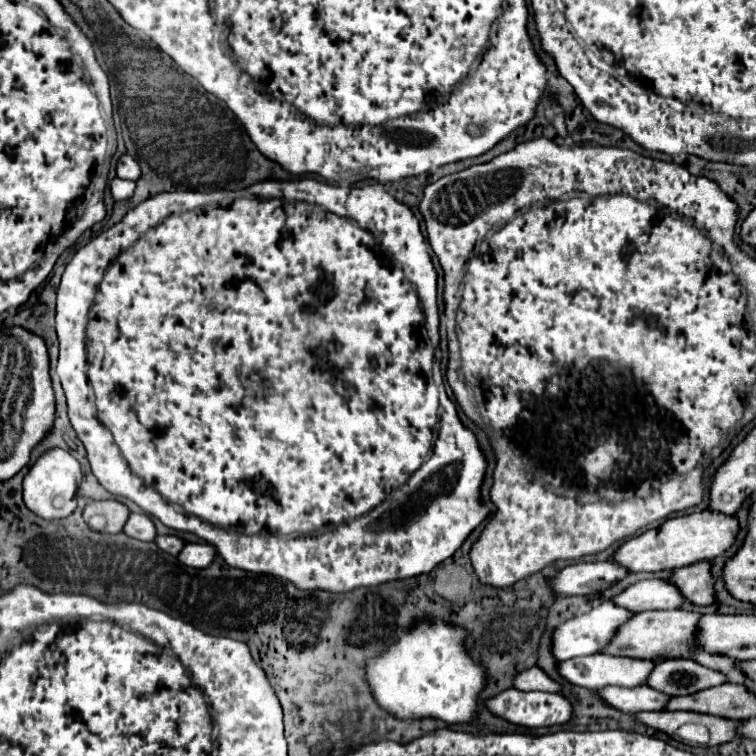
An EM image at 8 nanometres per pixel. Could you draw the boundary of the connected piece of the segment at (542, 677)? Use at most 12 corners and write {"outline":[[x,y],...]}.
{"outline":[[534,666],[516,676],[518,690],[562,692],[562,684]]}

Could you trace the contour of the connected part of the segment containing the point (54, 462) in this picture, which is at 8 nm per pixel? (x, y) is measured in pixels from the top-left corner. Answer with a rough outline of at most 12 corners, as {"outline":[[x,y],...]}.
{"outline":[[44,452],[24,476],[24,504],[46,520],[76,508],[80,462]]}

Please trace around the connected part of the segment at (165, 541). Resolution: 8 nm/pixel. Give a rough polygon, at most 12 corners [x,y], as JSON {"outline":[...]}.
{"outline":[[156,536],[156,544],[178,556],[184,540],[178,536]]}

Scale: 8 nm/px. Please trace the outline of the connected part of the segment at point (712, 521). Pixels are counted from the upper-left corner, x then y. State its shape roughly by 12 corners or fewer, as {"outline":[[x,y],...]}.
{"outline":[[736,516],[670,518],[630,538],[614,560],[630,572],[676,570],[736,544]]}

